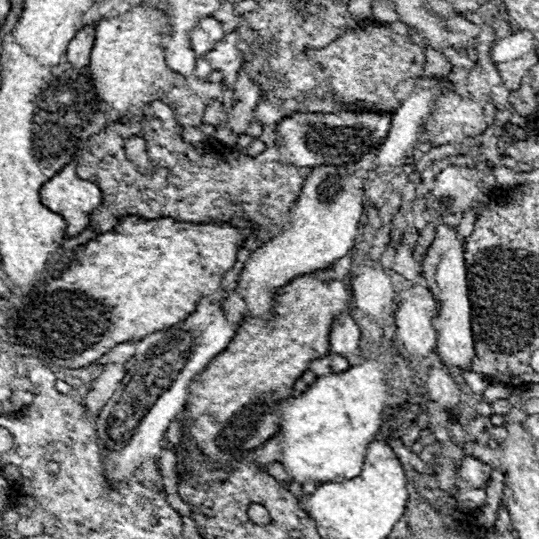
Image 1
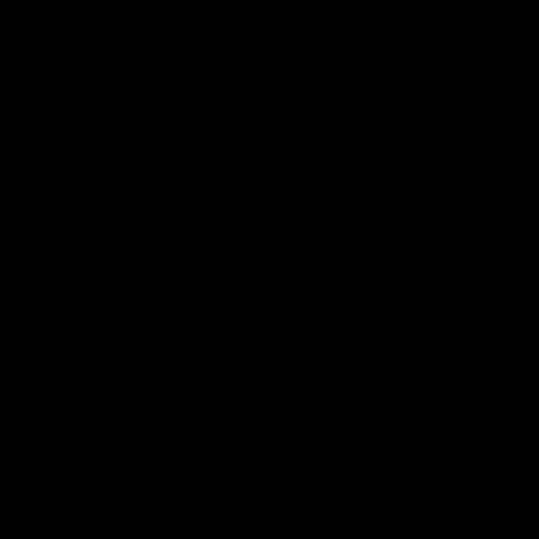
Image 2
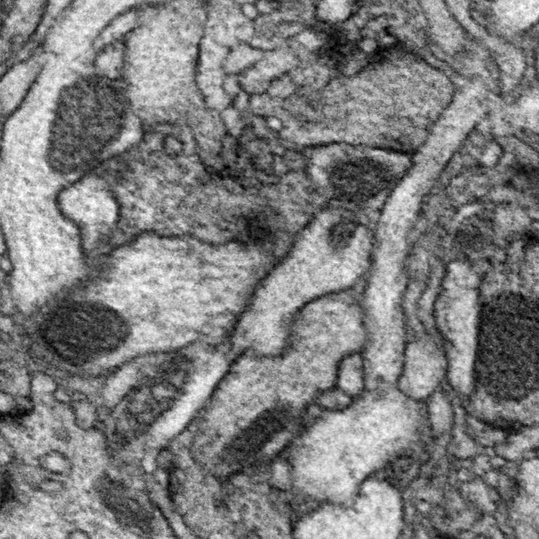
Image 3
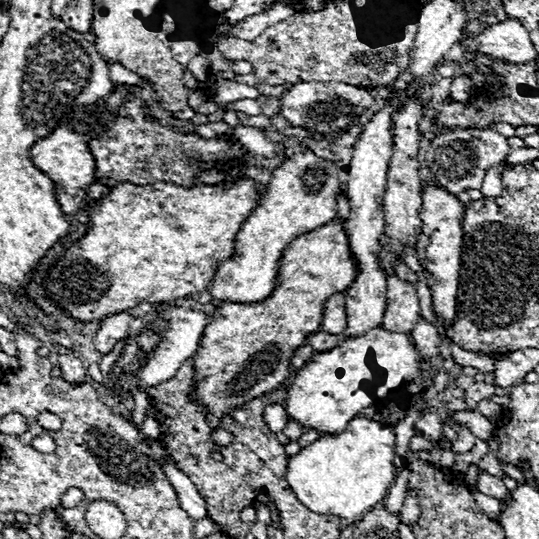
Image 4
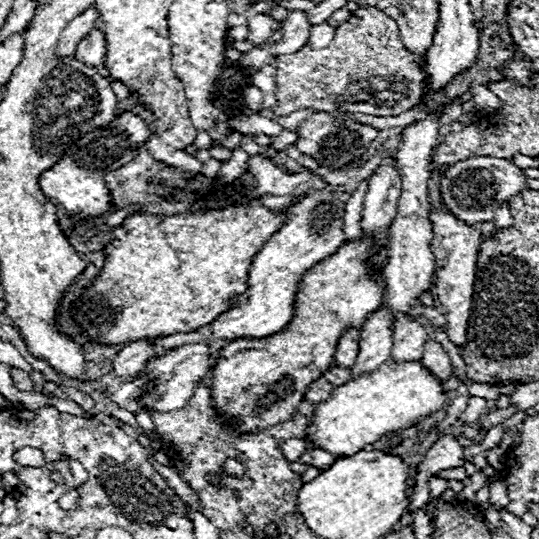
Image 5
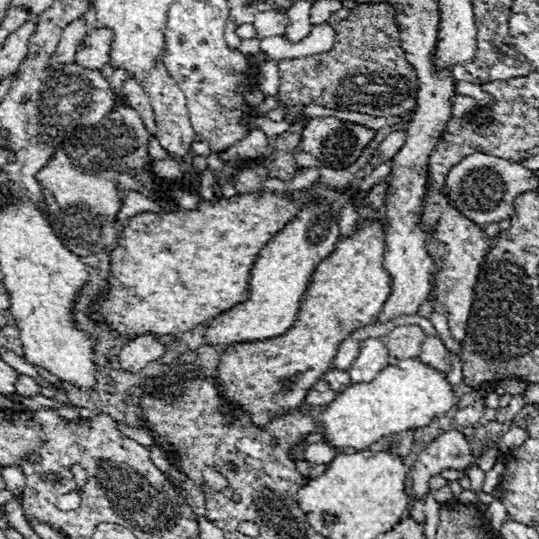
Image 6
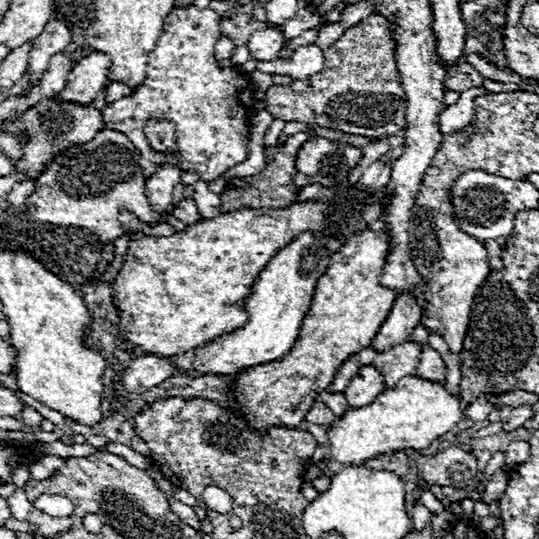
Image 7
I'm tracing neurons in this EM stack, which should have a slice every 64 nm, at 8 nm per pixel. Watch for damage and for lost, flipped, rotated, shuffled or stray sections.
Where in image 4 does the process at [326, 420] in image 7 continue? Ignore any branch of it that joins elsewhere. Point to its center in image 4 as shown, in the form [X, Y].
[303, 355]

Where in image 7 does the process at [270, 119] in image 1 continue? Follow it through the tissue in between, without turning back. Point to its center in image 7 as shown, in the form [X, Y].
[359, 92]

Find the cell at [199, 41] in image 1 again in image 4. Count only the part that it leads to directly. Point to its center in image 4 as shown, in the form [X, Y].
[221, 4]

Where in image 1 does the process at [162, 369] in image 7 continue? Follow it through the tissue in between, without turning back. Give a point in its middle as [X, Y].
[103, 387]

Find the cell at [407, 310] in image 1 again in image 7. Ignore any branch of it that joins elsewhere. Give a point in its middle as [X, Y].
[402, 361]

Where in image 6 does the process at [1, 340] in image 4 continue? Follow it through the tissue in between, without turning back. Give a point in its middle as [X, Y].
[26, 387]

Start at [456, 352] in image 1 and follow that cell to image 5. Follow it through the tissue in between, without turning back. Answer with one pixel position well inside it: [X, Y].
[457, 246]

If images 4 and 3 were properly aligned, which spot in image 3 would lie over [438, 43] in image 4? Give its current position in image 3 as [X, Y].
[471, 113]

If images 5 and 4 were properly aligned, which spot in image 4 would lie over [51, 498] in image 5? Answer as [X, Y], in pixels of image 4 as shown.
[39, 465]

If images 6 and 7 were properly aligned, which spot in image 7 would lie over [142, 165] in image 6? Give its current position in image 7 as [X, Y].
[135, 190]

